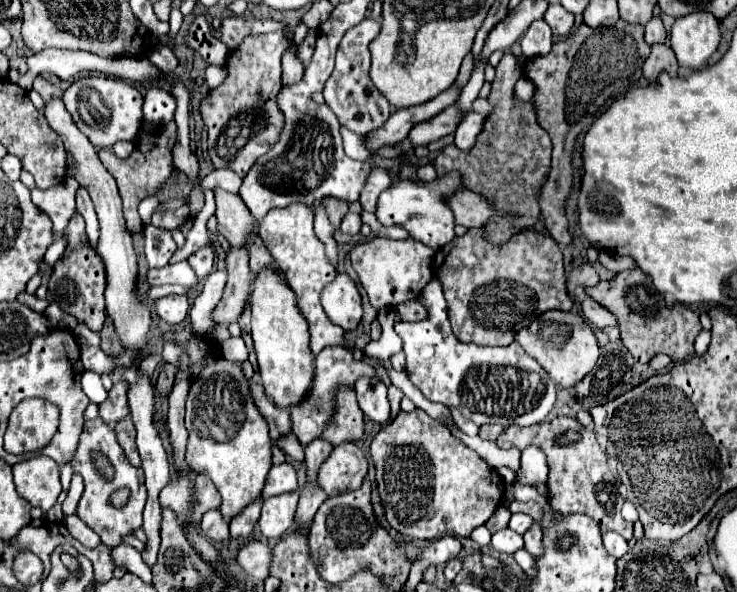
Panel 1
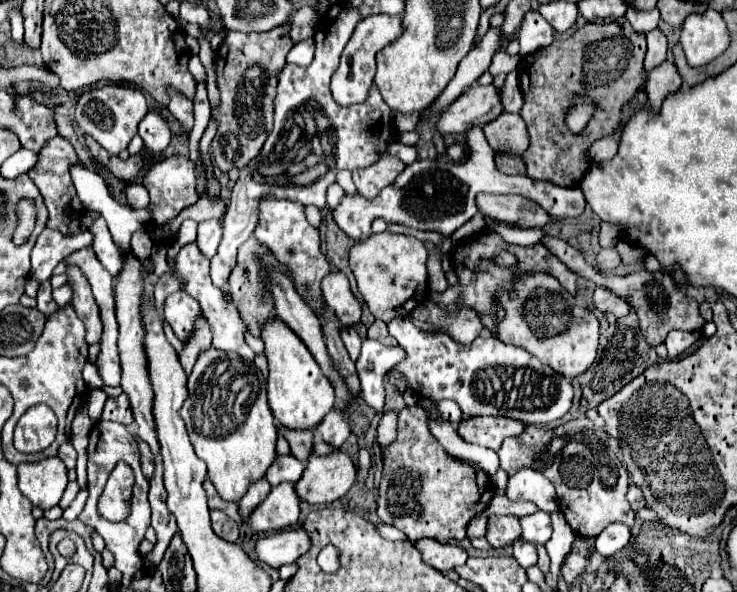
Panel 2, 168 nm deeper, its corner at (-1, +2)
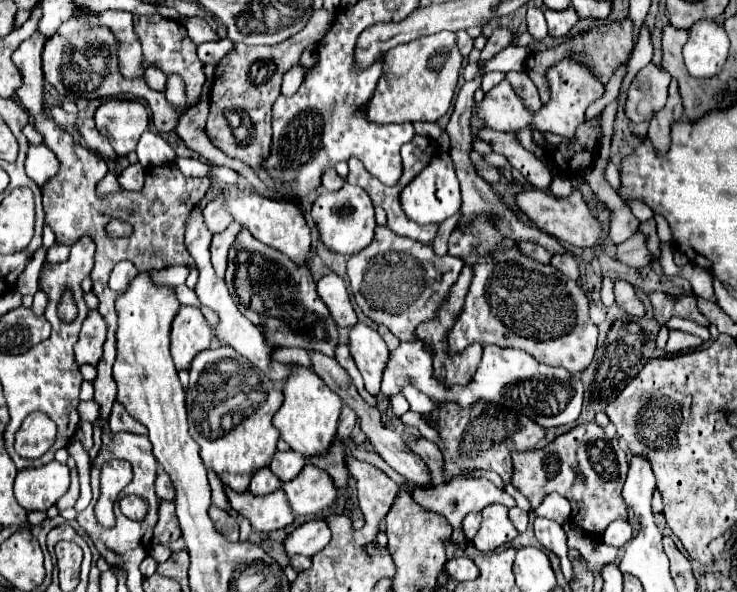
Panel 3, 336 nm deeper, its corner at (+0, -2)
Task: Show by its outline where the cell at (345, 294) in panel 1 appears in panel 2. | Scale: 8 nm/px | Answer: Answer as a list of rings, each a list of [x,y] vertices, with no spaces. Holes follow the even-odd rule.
[[[328,273],[322,279],[322,297],[326,301],[326,305],[336,313],[338,321],[344,327],[352,327],[360,321],[360,313],[362,307],[358,303],[358,299],[352,295],[350,285],[348,285],[348,277],[344,273]]]

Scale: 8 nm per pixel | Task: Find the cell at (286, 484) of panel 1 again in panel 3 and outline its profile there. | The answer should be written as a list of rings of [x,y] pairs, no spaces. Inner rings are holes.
[[[287,451],[287,453],[275,453],[273,461],[269,465],[269,469],[279,477],[281,483],[291,481],[301,469],[305,467],[305,457],[295,453],[295,451]]]

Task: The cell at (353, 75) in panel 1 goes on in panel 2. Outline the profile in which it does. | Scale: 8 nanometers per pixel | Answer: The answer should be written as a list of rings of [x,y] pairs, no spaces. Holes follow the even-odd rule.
[[[370,15],[366,19],[362,19],[348,45],[342,51],[342,59],[340,59],[340,67],[336,69],[336,73],[332,75],[332,95],[336,99],[336,103],[340,105],[354,105],[354,103],[362,103],[368,97],[370,85],[374,83],[374,73],[376,73],[376,53],[390,45],[392,41],[396,41],[396,37],[400,37],[402,33],[402,17],[392,17],[392,15]]]

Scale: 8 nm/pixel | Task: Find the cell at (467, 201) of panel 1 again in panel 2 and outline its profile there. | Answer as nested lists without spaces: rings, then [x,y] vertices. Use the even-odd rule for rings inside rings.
[[[480,193],[476,197],[478,211],[488,219],[488,221],[498,221],[498,223],[508,223],[514,227],[534,227],[540,229],[552,221],[540,205],[534,201],[528,201],[526,197],[516,197],[516,195],[486,195]]]

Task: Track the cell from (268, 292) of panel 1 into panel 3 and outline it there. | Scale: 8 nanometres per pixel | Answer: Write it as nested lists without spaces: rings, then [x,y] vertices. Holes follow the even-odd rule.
[[[291,363],[291,375],[283,381],[283,395],[285,401],[279,407],[279,411],[273,415],[273,425],[279,429],[281,439],[285,439],[293,451],[313,457],[319,453],[325,453],[327,447],[335,439],[335,423],[339,421],[341,413],[341,399],[335,395],[321,377],[317,377],[311,369]]]

